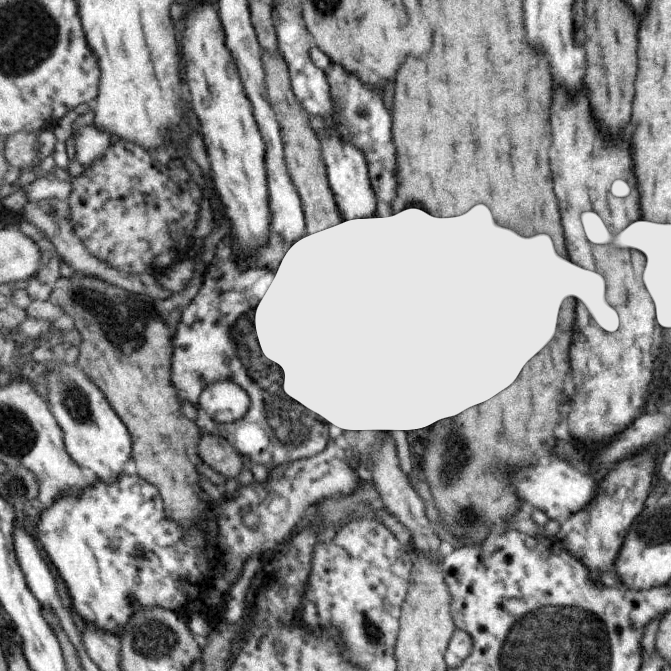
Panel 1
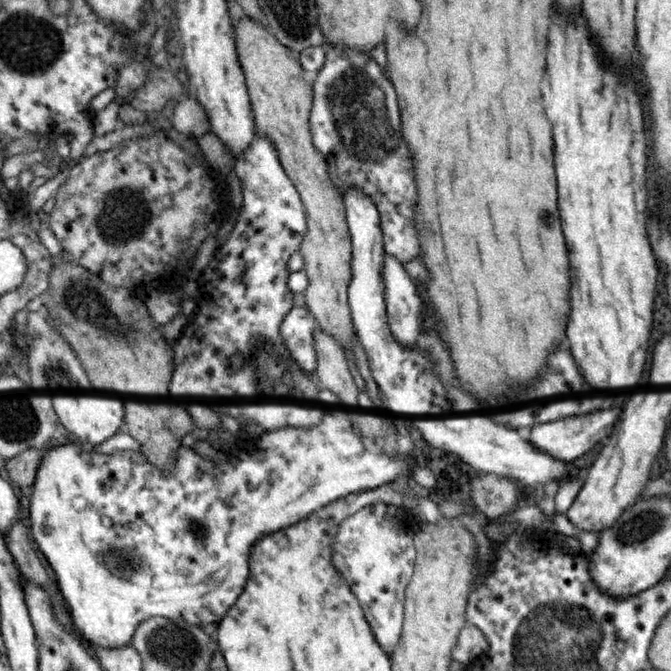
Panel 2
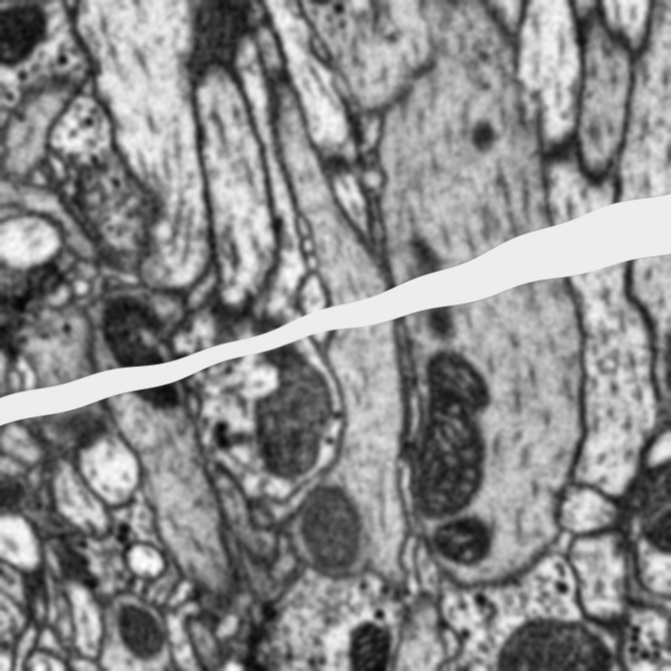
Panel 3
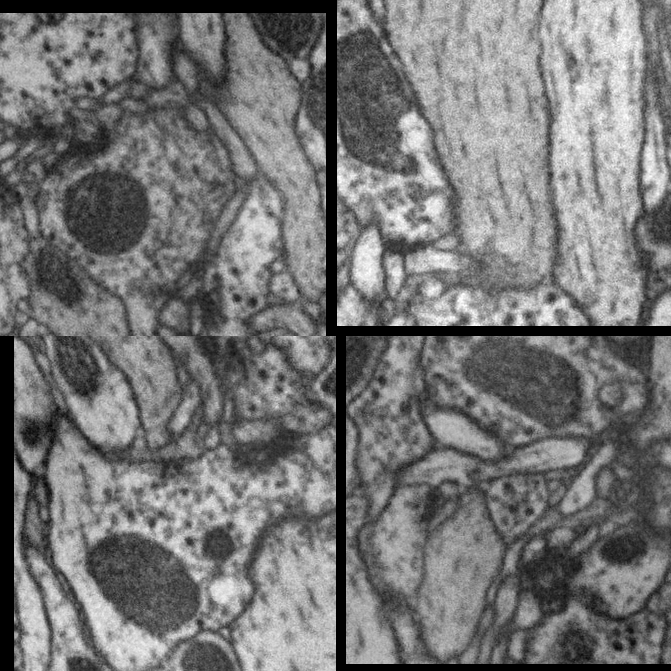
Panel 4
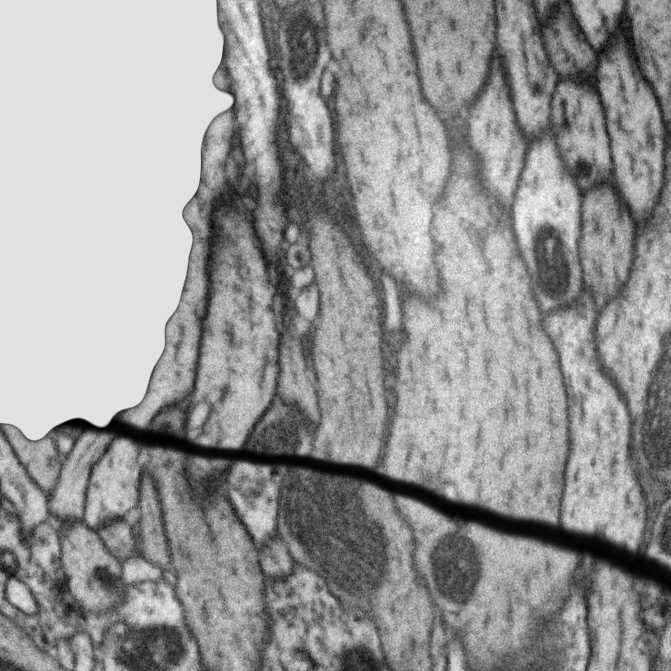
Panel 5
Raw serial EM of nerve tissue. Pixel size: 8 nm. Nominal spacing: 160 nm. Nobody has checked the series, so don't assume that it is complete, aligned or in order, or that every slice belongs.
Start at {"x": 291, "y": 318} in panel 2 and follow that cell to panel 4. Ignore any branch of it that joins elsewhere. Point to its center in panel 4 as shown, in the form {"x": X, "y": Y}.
{"x": 305, "y": 340}

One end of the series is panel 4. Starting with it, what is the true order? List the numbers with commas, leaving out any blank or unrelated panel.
4, 2, 1, 3, 5

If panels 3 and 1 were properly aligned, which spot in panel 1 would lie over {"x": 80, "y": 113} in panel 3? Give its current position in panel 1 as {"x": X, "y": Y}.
{"x": 82, "y": 121}

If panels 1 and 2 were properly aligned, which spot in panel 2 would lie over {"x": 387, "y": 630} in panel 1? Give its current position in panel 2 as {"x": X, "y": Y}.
{"x": 387, "y": 625}

